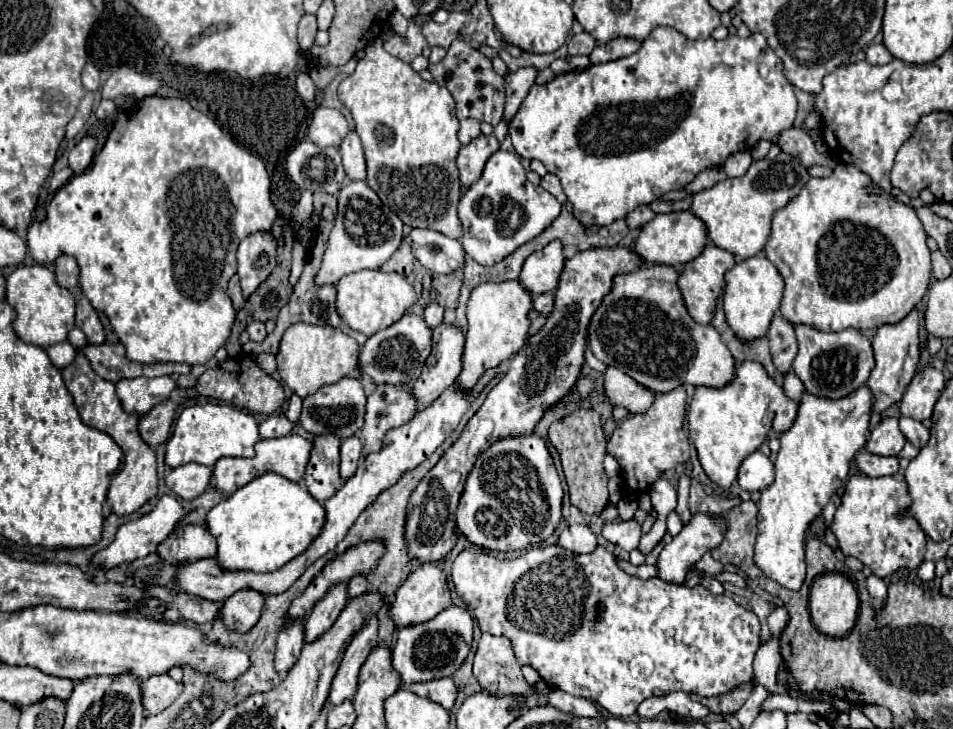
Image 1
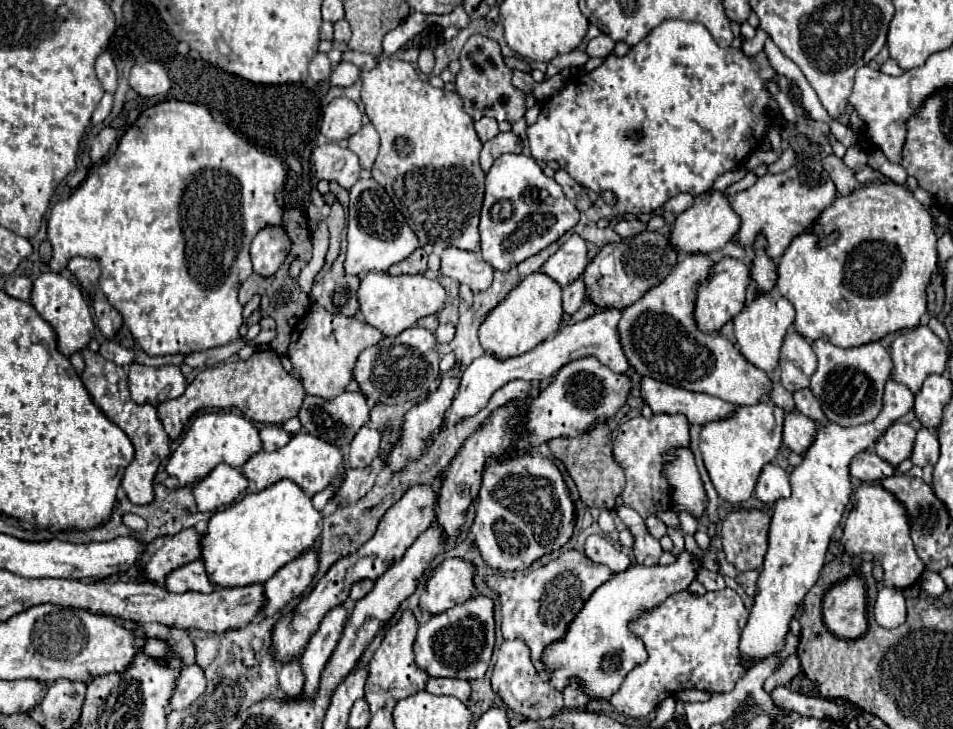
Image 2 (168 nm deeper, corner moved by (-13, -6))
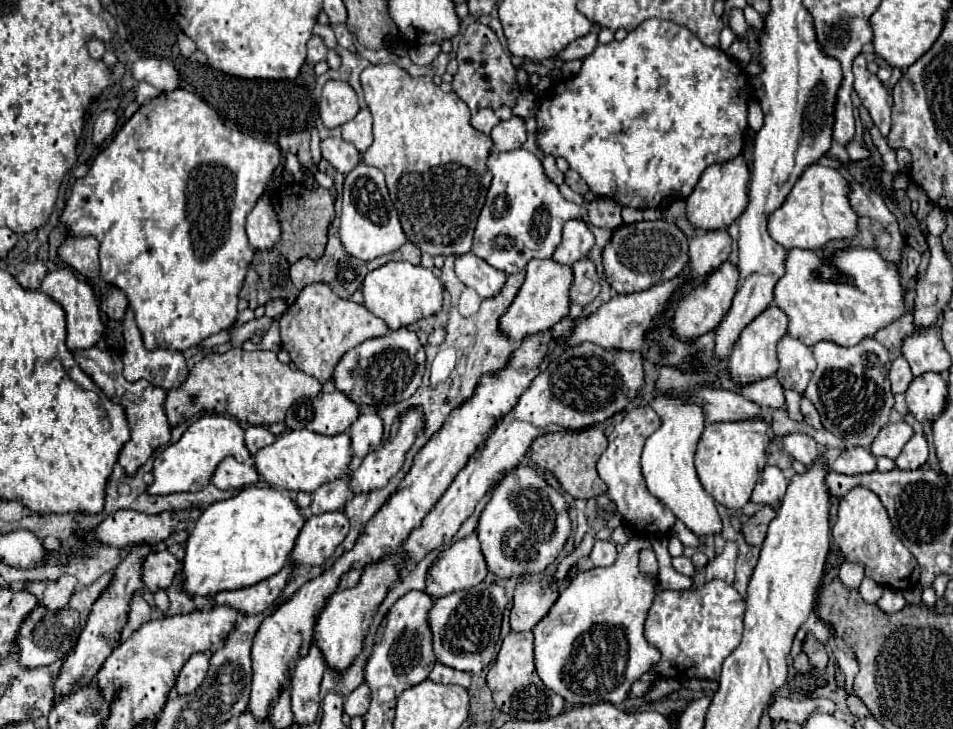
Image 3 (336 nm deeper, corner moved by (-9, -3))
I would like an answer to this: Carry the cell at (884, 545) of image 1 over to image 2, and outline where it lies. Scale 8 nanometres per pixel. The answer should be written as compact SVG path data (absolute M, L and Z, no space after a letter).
M863 483L857 487L857 491L853 493L853 509L849 511L849 517L843 527L841 543L845 545L845 551L851 557L871 553L873 559L883 567L883 583L887 587L897 587L897 589L911 587L925 569L909 537L905 507L881 485Z

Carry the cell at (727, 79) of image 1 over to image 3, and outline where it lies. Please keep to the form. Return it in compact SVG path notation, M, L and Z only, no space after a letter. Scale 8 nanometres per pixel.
M649 18L643 24L639 24L635 30L631 30L623 42L613 40L609 44L599 44L595 48L595 52L583 60L583 66L577 76L559 82L557 86L553 86L551 90L547 90L543 94L543 98L539 102L539 112L535 116L535 120L537 120L535 142L543 154L553 154L553 156L565 158L569 162L569 166L581 174L581 178L587 182L587 186L591 188L593 194L611 198L617 204L629 206L629 208L639 208L639 210L659 208L673 200L685 200L693 192L703 170L709 168L711 164L723 164L723 162L729 162L739 156L739 152L743 150L743 142L745 142L745 130L749 128L749 124L747 124L749 98L751 98L751 90L749 90L747 74L721 48L703 44L687 26L681 26L673 20Z

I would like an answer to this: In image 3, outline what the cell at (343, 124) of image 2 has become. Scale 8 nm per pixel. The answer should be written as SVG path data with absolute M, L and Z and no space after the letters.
M331 80L323 86L323 94L319 100L319 116L325 128L339 128L353 120L359 112L357 94L345 82Z

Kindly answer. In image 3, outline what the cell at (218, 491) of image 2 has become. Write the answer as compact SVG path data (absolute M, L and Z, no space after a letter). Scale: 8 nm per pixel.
M231 456L225 458L225 460L217 466L217 470L215 470L213 478L211 478L213 486L217 486L219 490L245 488L245 486L255 484L257 480L259 480L257 470L255 470L251 464L241 464L241 462L237 462L235 458L231 458Z

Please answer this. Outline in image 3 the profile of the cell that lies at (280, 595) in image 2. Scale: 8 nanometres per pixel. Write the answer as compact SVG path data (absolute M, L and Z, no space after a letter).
M341 510L311 516L305 522L305 528L301 528L301 534L295 542L295 548L291 550L289 560L295 566L325 564L325 560L333 554L333 550L341 544L341 540L345 540L347 530L349 520L345 520L345 514Z

